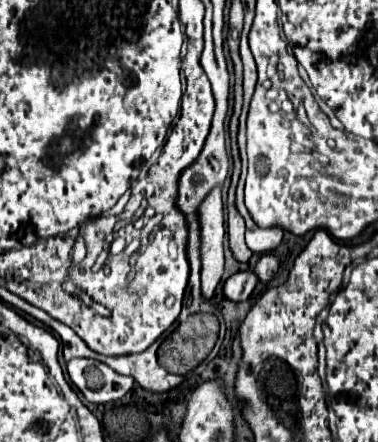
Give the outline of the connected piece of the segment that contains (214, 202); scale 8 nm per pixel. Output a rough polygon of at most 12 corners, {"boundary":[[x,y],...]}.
{"boundary":[[220,186],[198,206],[202,296],[210,300],[224,274],[226,227]]}

